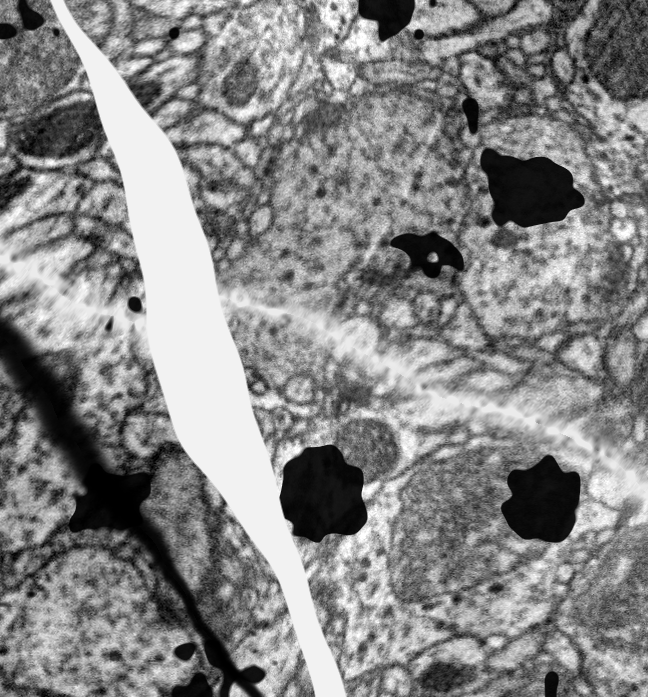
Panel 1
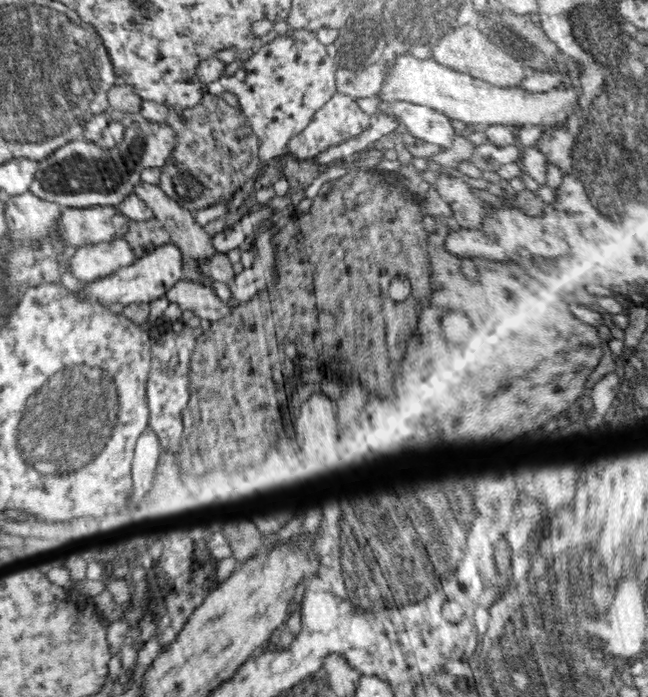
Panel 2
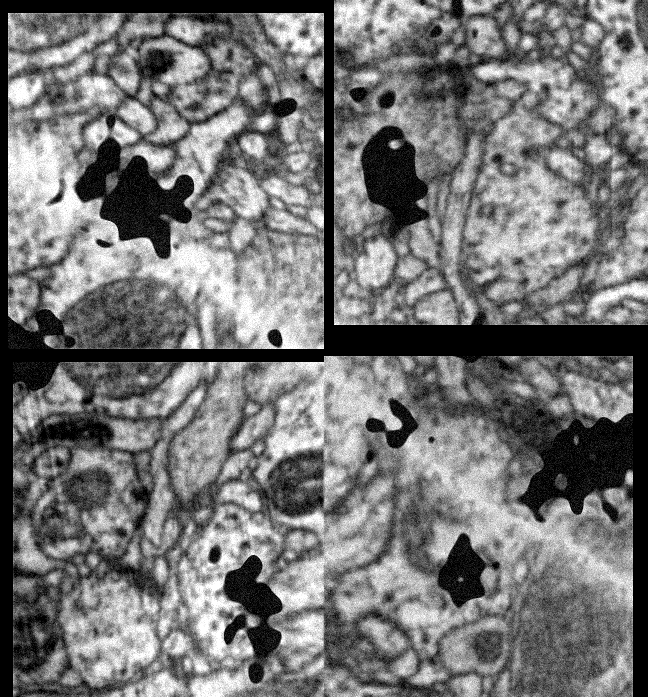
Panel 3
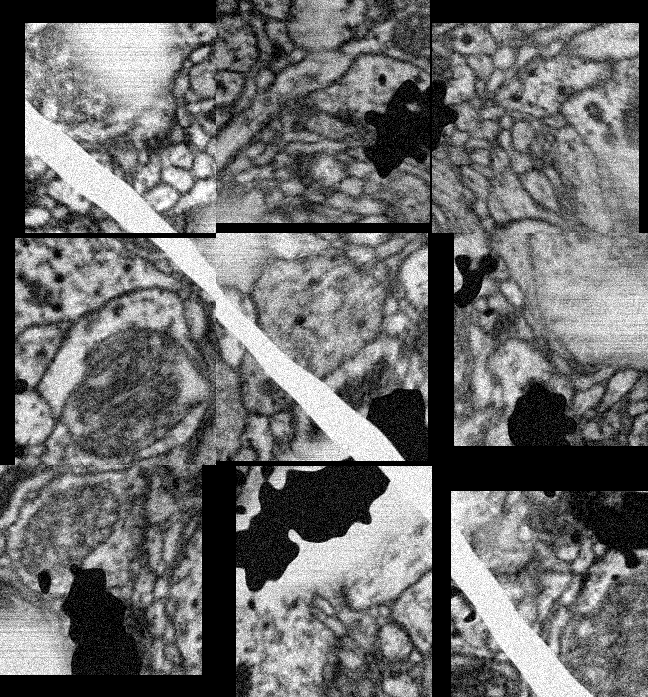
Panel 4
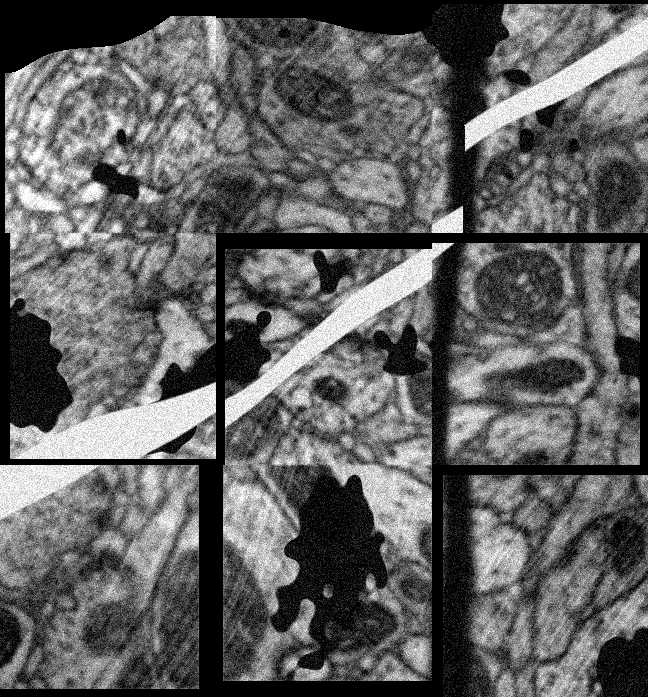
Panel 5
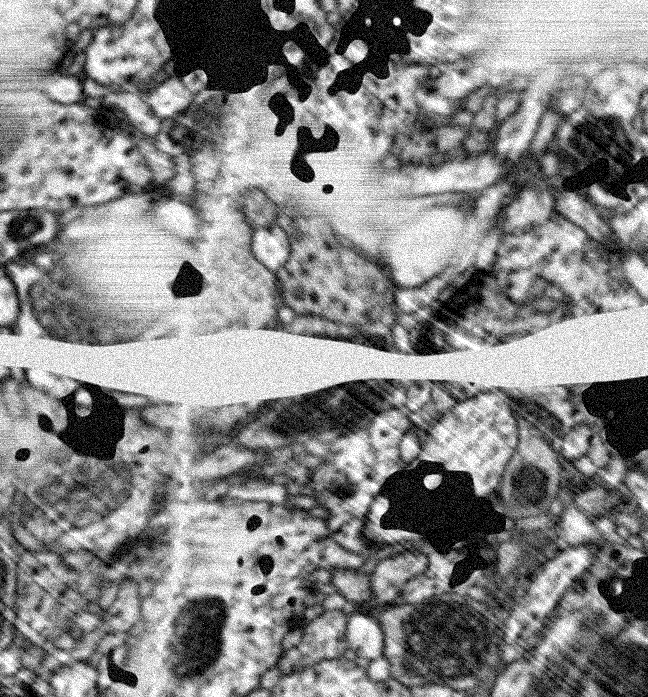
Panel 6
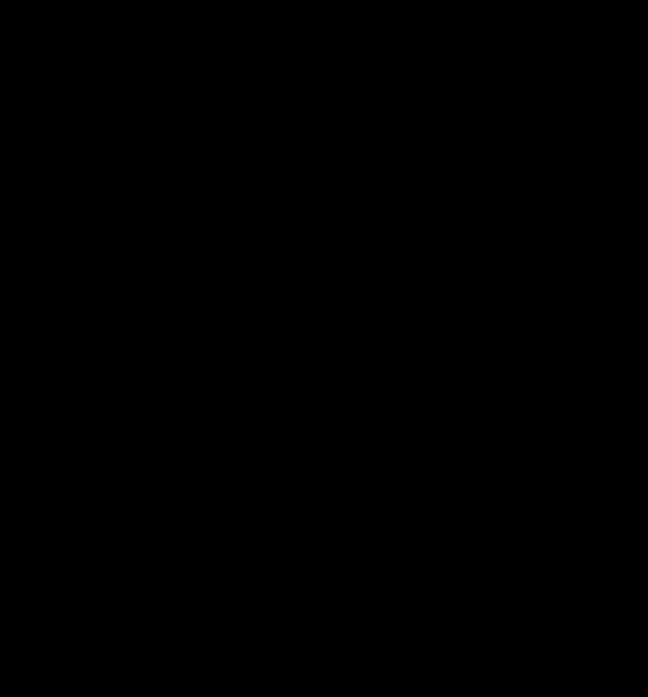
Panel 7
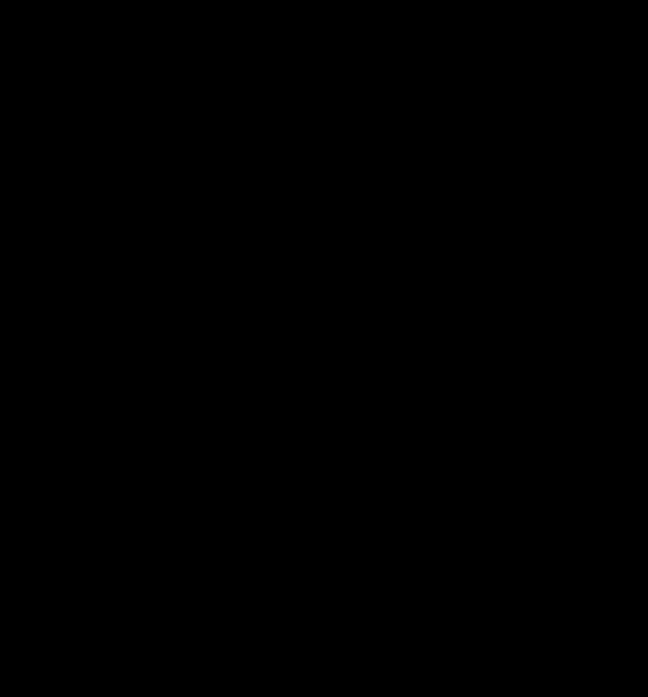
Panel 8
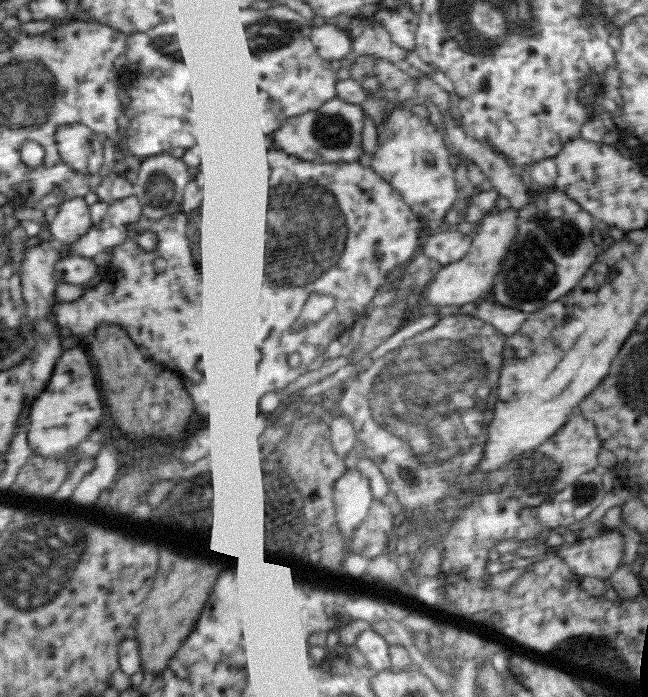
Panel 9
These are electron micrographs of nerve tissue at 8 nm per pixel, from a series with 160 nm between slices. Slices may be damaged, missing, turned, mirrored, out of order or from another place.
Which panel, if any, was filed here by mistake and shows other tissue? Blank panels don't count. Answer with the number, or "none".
5

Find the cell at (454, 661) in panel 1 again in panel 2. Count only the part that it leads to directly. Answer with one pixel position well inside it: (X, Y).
(374, 694)

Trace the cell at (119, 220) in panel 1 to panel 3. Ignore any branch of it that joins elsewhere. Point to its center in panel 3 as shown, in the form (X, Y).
(172, 123)

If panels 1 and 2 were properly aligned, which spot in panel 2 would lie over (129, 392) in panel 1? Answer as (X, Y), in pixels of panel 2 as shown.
(148, 426)

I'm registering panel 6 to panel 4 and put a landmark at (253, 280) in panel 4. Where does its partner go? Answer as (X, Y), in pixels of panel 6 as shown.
(283, 199)

